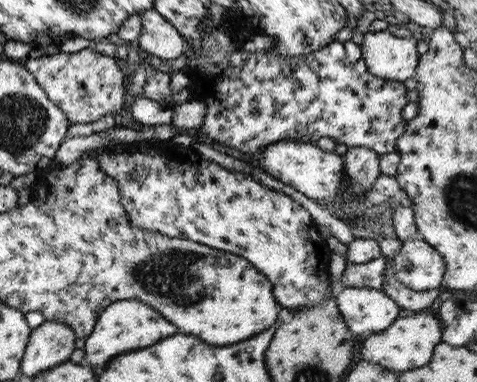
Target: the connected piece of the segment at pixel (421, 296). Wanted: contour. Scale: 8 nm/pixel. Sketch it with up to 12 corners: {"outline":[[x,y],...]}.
{"outline":[[392,257],[384,258],[382,292],[401,310],[429,307],[440,292],[413,291],[394,278]]}

